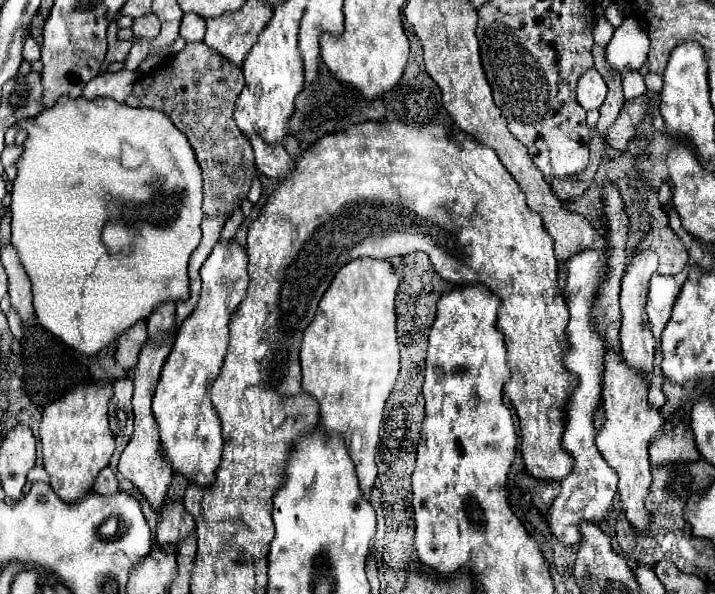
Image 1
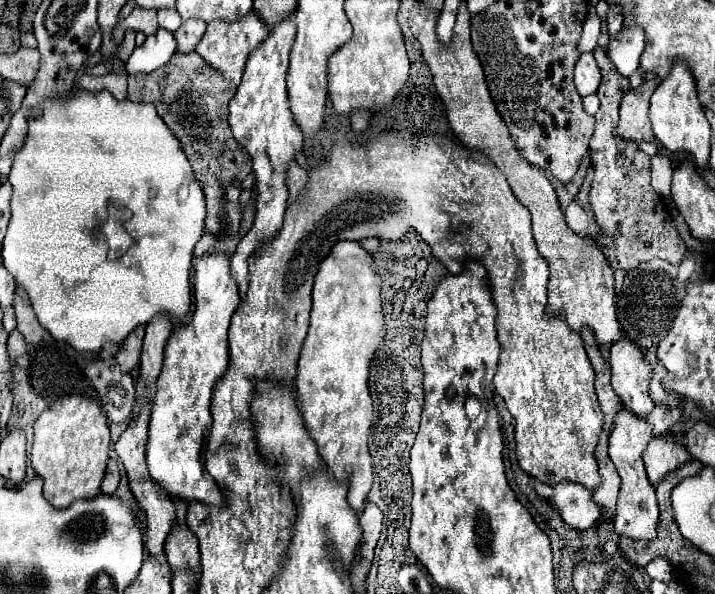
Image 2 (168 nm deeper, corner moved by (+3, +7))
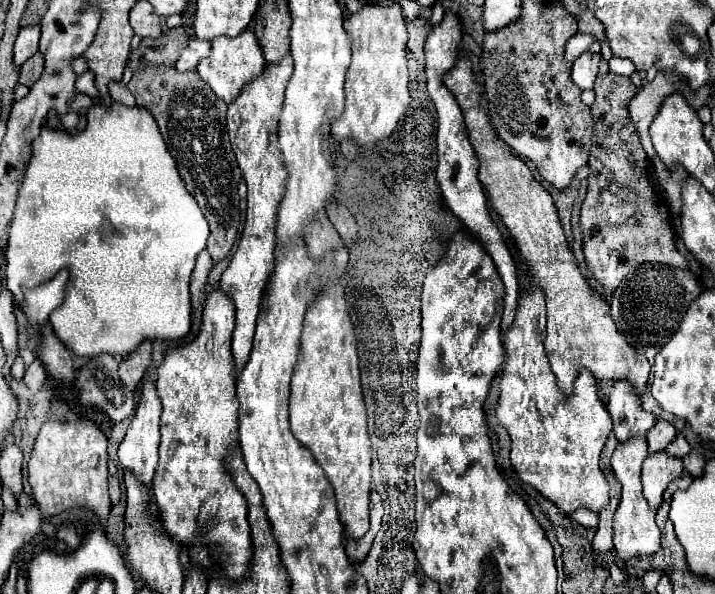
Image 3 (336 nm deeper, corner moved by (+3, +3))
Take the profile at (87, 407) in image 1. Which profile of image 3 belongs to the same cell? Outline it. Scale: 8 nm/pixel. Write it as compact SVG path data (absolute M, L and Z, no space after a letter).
M90 420L46 422L28 460L28 484L42 516L56 516L70 508L88 508L106 526L112 508L108 496L108 440Z

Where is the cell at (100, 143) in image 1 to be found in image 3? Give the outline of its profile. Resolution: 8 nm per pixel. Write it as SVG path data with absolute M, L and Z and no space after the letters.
M94 104L88 110L88 124L82 132L70 134L70 132L60 132L60 130L50 130L42 128L40 136L34 140L34 156L30 158L30 164L24 172L24 180L18 192L18 202L16 202L16 212L14 220L8 228L8 248L6 248L6 288L14 294L16 302L24 300L22 286L38 286L46 282L48 278L54 278L54 274L62 268L68 268L70 280L66 286L66 298L60 308L56 308L50 314L50 324L54 328L54 334L62 344L66 344L76 356L98 356L102 352L106 354L130 354L142 340L178 340L184 338L190 330L190 274L196 264L196 256L206 248L206 238L208 238L208 222L198 208L194 196L188 194L186 186L182 184L182 178L176 170L176 162L170 156L164 138L158 130L158 124L154 116L146 108L130 108L124 104L112 104L112 106L102 106Z

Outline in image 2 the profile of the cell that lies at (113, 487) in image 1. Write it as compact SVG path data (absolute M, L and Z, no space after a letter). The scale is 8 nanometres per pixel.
M110 460L100 490L104 494L114 494L114 490L118 488L118 482L120 482L120 472L118 472L118 466L116 466L116 460Z

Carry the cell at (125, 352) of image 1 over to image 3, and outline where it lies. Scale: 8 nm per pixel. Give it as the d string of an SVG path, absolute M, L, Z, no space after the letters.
M144 340L136 352L132 352L118 368L120 380L126 388L136 390L146 374L146 368L152 364L152 342Z

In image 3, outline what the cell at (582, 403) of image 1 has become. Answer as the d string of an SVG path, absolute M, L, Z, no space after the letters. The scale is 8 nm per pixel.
M580 508L578 512L572 512L570 518L572 518L574 522L578 522L580 526L584 526L584 528L596 528L596 526L598 526L598 514L594 514L592 510Z

